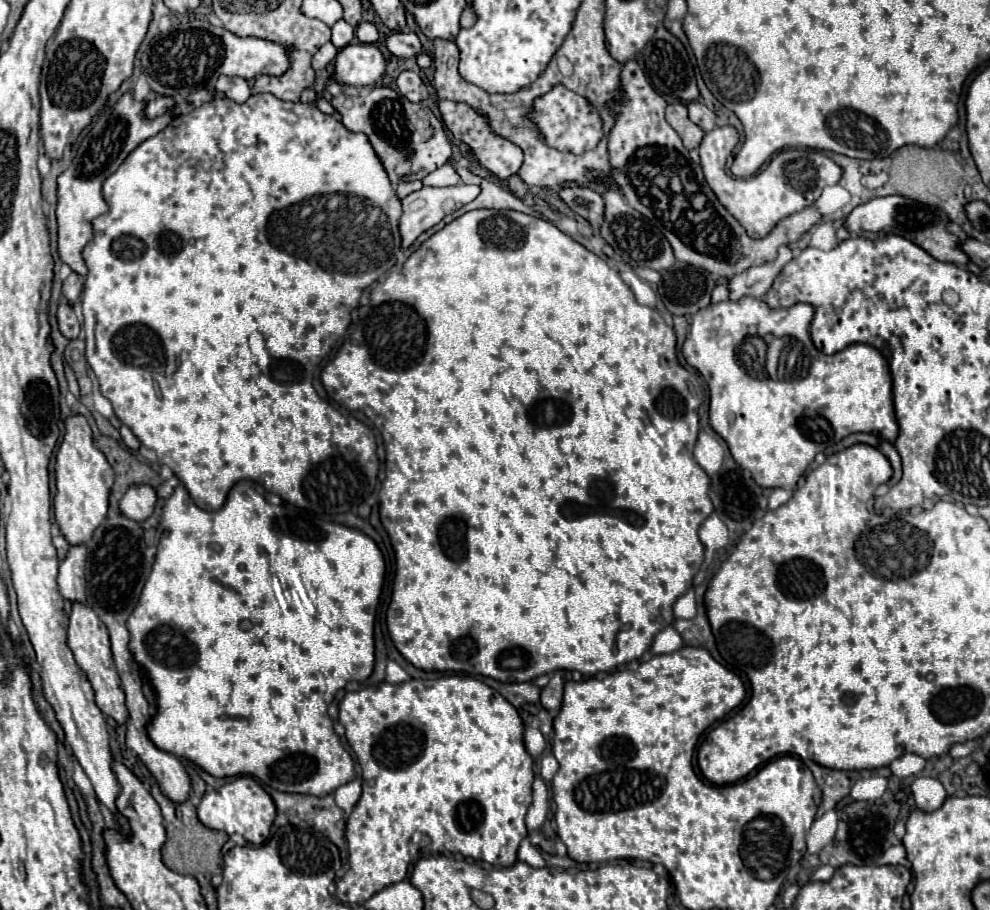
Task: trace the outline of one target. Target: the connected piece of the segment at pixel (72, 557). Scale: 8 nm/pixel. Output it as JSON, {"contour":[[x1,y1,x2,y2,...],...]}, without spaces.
{"contour":[[71,547,65,561,59,565,59,593,65,601,85,603,85,547]]}

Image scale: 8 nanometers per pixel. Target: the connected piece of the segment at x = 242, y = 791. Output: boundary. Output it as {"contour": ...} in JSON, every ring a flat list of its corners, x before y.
{"contour":[[237,777,219,789,207,789,207,793,203,795,203,799,197,807,197,813,205,827,225,831,229,835,237,833,247,843,261,845,261,843,265,843,265,839,271,833,271,825,277,815,277,809,273,805,271,795,253,777]]}

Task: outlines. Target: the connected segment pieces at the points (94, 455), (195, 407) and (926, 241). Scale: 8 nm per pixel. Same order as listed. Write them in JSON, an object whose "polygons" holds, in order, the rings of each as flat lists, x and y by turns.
{"polygons":[[[73,415,65,421,67,433,57,451,57,493,55,493,55,521,69,545,85,545,93,531,107,515,109,491,113,487,115,471,107,457,93,445,91,427,85,417]],[[271,93,251,95,243,105,227,97,217,97,189,115,175,117,161,133,143,141,123,161,123,165,104,181,103,197,109,205,109,213,93,219,95,233,83,249,89,273,85,277,81,307,85,315,83,329,87,335,87,363,101,385,101,393,113,403,115,415,121,423,137,435,141,445,157,451,159,461,173,469,173,473,187,487,195,505,203,511,221,509,229,489,241,479,263,485,267,491,281,495,287,503,301,509,313,509,319,515,333,517,355,511,371,495,371,485,375,489,377,483,379,457,375,437,362,422,341,415,327,401,323,401,313,387,313,375,321,359,331,353,337,339,345,335,351,323,351,311,359,305,363,289,395,265,395,255,401,249,401,201,385,173,385,167,381,165,381,159,371,147,369,137,365,137,365,133,347,131,341,121,321,113,311,103,287,103]],[[889,195,889,197,875,197,871,201,855,207,845,217,843,227,851,235,855,233,855,235,861,235,861,237,867,237,867,239,869,239,869,233,875,233,875,235,903,233,903,237,907,237,913,243,917,243,921,249,925,249,935,259,949,261,949,263,955,263,959,267,965,267,969,259,967,259,967,255,963,251,957,249,957,243,961,239,965,239,965,231,959,229,959,227,947,231,947,223,949,223,949,217,943,211,935,209,935,207,917,203,917,201,907,199,907,197,901,197,901,195]]]}

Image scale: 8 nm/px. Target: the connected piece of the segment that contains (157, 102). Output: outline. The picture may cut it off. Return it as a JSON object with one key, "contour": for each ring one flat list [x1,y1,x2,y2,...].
{"contour":[[157,97,145,103,145,117,147,119,155,119,159,115,163,115,165,111,169,111,175,105,175,101,171,97]]}

